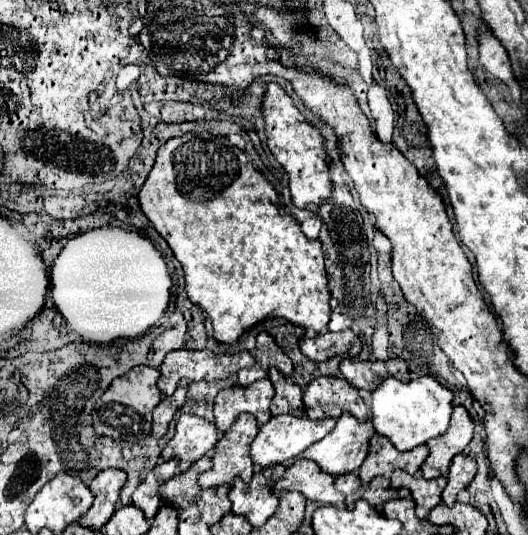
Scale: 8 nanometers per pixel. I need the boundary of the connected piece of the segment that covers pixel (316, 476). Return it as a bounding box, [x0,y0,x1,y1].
[271,459,345,505]

